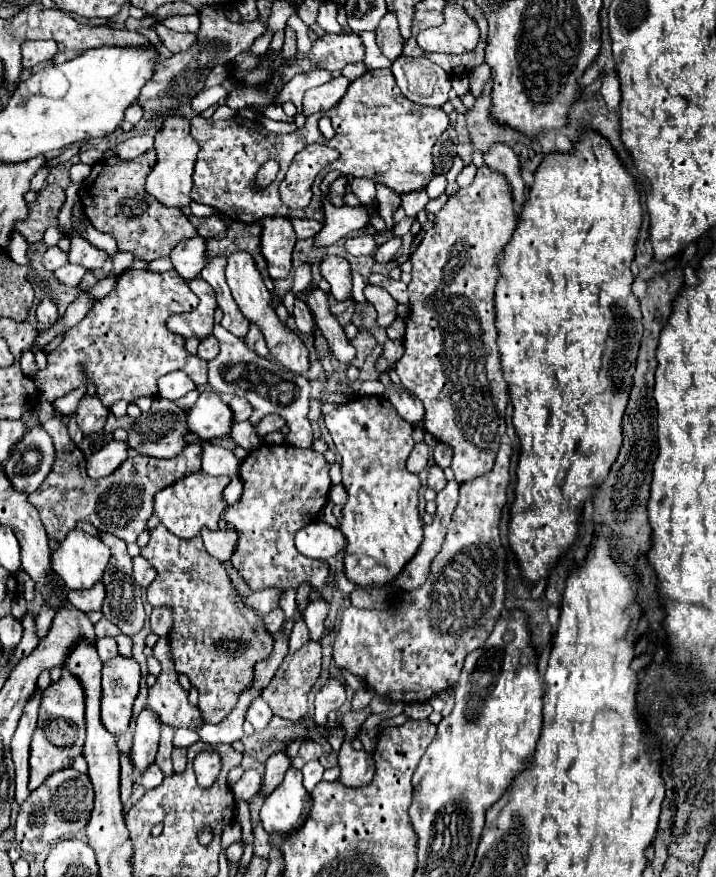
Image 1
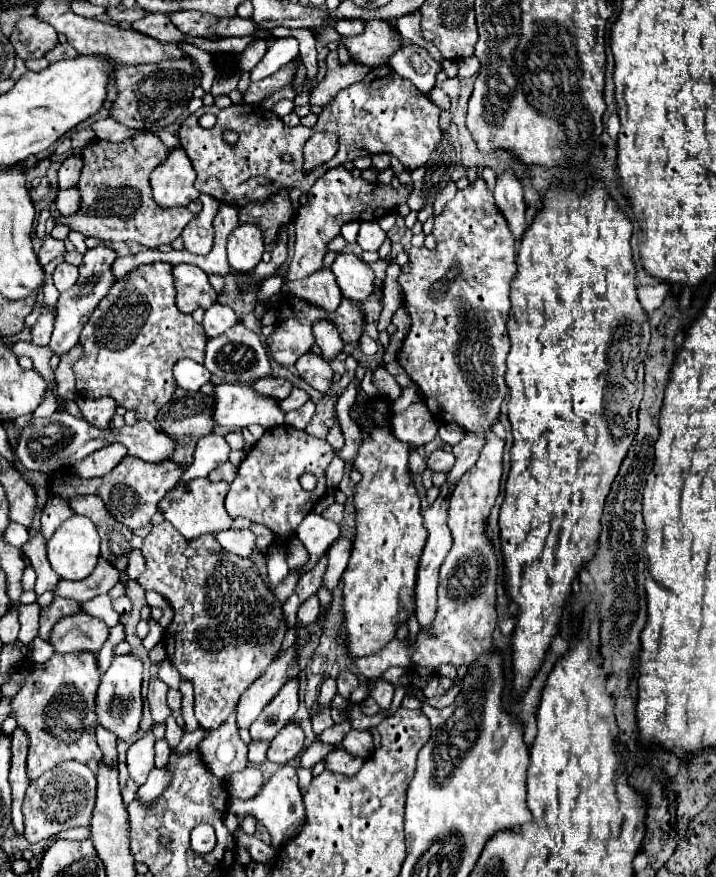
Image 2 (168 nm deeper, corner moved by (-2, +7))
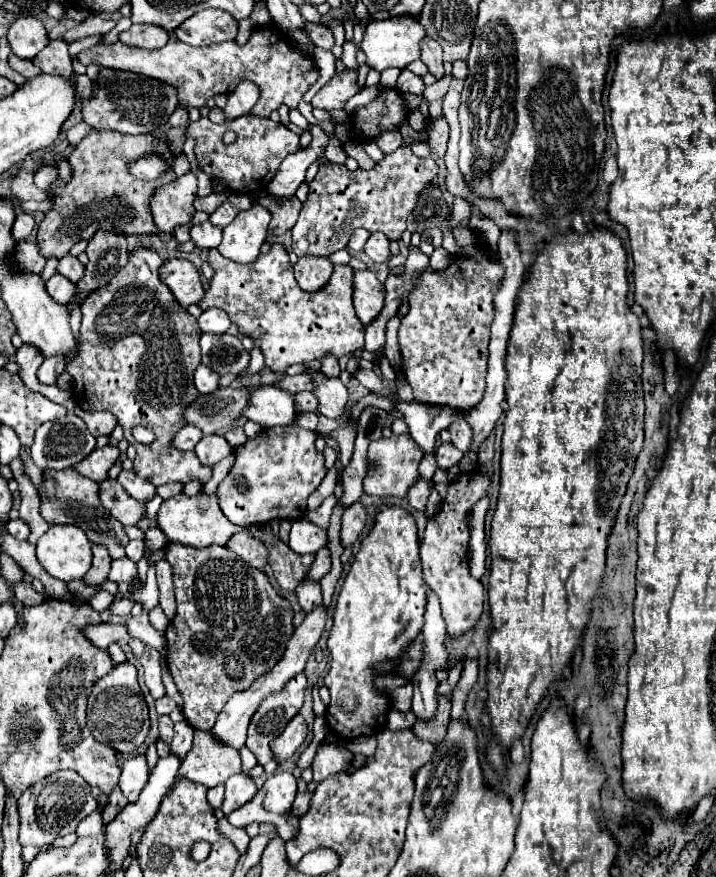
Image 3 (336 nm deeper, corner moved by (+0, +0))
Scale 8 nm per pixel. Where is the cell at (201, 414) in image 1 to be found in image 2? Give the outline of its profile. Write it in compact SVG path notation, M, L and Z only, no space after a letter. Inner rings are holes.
M219 384L215 386L215 412L213 418L221 426L241 430L249 424L273 428L283 424L285 412L275 398L257 394L251 386Z

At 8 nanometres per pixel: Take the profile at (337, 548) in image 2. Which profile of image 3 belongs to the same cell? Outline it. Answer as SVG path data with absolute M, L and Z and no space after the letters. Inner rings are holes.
M361 503L347 507L341 519L341 545L343 547L351 547L357 541L359 533L365 527L365 521L367 521L367 513Z

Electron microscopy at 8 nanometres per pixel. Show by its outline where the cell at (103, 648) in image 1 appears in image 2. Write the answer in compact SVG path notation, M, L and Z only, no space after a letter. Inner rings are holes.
M103 594L103 596L97 596L97 598L89 600L89 602L83 602L81 610L85 610L91 616L101 618L107 626L115 626L119 622L119 614L113 610L109 594Z

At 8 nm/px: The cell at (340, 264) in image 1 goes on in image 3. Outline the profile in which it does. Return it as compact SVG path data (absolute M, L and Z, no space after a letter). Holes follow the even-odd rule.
M369 269L353 271L353 303L363 325L371 323L383 309L385 289Z

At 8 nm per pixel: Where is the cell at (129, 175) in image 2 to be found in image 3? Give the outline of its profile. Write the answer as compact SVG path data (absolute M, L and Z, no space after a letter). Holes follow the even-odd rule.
M93 129L69 155L69 163L73 167L73 179L65 187L59 187L51 193L55 207L45 213L45 219L37 231L37 245L45 257L63 257L75 243L91 241L91 237L101 229L127 237L157 235L163 243L169 243L175 237L175 231L159 231L155 227L149 209L151 193L177 177L173 173L173 153L163 141L159 141L159 137ZM147 153L157 153L163 157L163 161L167 161L167 171L153 181L137 179L129 171L131 161Z

